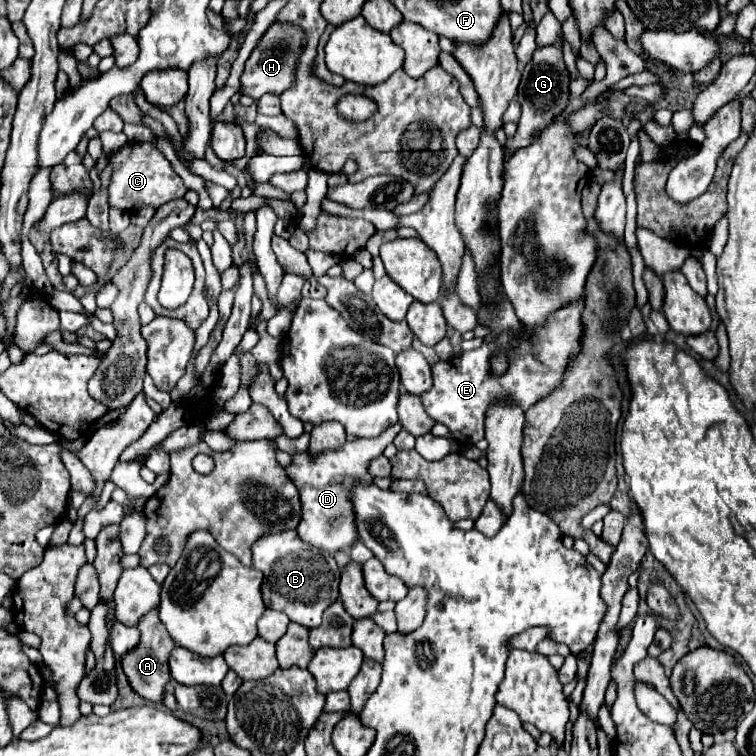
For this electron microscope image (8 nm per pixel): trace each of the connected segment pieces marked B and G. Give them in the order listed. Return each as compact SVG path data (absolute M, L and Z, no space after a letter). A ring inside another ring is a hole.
M295 531L263 535L253 545L253 567L265 575L263 601L269 609L285 613L293 623L319 627L323 611L339 599L339 567L331 553L315 549L299 539Z
M561 45L537 47L533 51L531 61L523 69L523 77L521 77L521 85L519 85L521 119L519 119L517 133L505 141L507 155L515 153L521 147L531 145L535 139L535 133L543 131L555 117L559 117L565 111L565 107L569 105L569 83L571 83L571 75L565 67Z

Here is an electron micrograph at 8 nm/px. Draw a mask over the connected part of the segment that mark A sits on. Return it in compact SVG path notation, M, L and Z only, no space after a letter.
M151 609L151 613L143 615L143 621L139 621L139 631L141 631L141 641L135 649L131 649L131 653L125 653L121 657L121 667L123 673L129 679L129 685L133 687L133 691L141 697L145 697L147 701L163 701L163 693L165 693L165 685L171 681L171 673L169 673L169 655L171 651L177 647L175 641L171 639L171 635L167 633L165 625L159 621L157 609Z

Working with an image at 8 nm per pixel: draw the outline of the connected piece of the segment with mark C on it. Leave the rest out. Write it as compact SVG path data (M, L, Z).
M127 143L119 151L111 153L109 165L113 167L111 175L111 185L109 185L109 203L115 209L121 211L131 211L131 209L141 209L141 207L161 207L167 201L181 199L187 193L187 187L183 179L171 169L171 163L165 159L161 151L153 143Z

